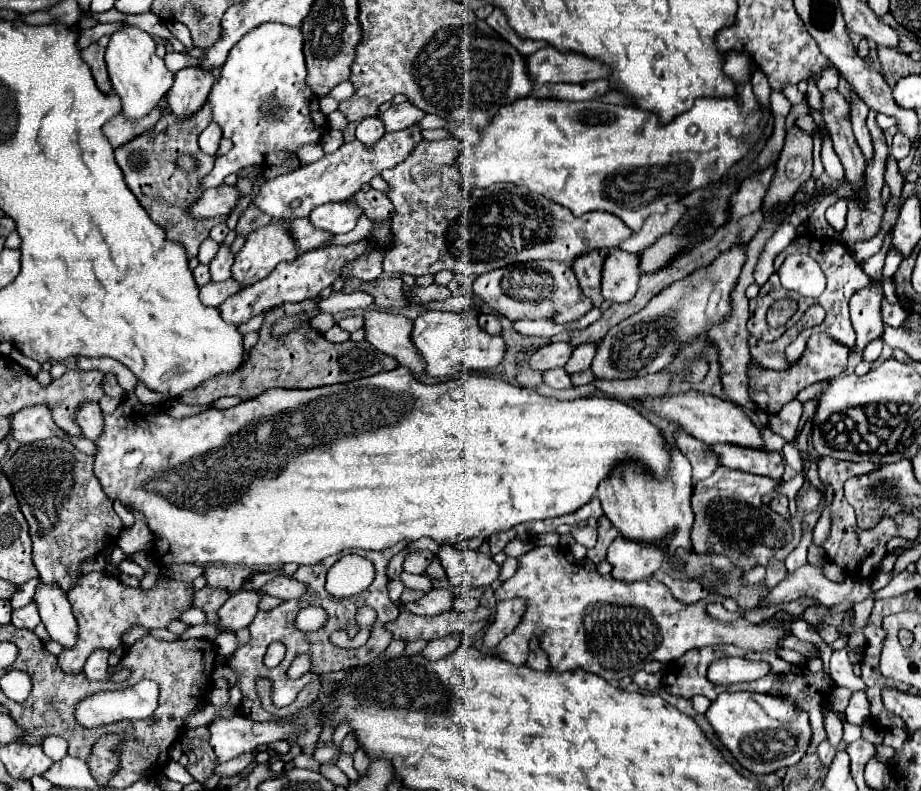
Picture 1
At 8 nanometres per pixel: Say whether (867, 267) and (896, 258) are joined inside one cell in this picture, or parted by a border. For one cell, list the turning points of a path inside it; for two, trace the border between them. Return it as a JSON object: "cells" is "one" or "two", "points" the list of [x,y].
{"cells":"two","points":[[883,278],[882,271],[885,265],[885,259],[889,249],[891,248]]}

